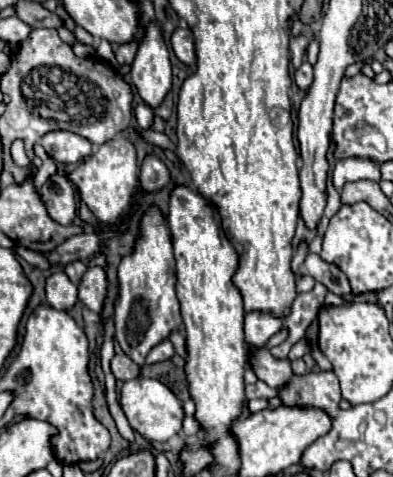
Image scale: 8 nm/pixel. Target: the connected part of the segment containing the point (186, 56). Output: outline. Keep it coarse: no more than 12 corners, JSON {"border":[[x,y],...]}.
{"border":[[176,28],[172,48],[180,62],[196,62],[190,28]]}

